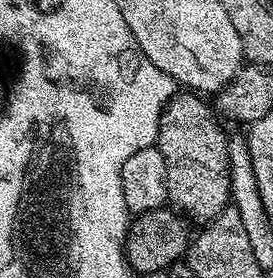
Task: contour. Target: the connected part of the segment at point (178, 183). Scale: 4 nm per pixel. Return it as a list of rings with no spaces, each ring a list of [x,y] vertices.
[[[194,92],[175,93],[160,116],[156,145],[164,156],[166,197],[173,209],[198,224],[209,222],[231,205],[228,134],[221,125],[211,103]]]

